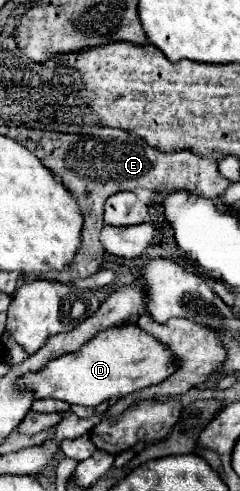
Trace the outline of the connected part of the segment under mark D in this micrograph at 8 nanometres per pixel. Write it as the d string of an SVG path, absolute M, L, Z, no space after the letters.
M128 324L128 328L114 328L100 332L96 340L90 340L72 354L62 354L50 360L38 372L26 372L16 380L18 392L30 392L34 398L56 398L68 404L80 404L96 408L104 400L120 398L132 394L140 388L162 382L174 372L172 354L152 336L140 332L138 326Z

